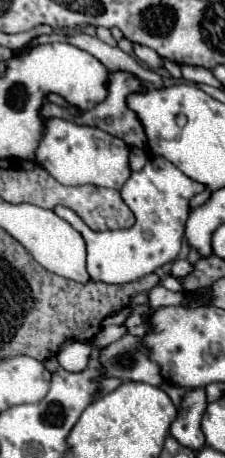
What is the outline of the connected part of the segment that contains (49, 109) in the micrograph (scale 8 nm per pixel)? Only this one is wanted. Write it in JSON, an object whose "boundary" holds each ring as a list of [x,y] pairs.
{"boundary":[[[110,71],[108,73],[108,95],[104,101],[98,103],[98,107],[90,109],[90,111],[78,111],[78,113],[70,113],[66,107],[60,107],[56,103],[44,103],[40,109],[42,119],[52,119],[52,117],[60,117],[60,119],[68,119],[74,121],[78,125],[92,125],[92,127],[100,127],[102,131],[122,137],[130,147],[138,147],[138,149],[148,149],[148,137],[144,133],[144,125],[140,123],[138,115],[128,107],[128,95],[132,93],[146,93],[146,87],[142,85],[142,81],[128,73],[128,71]]]}

